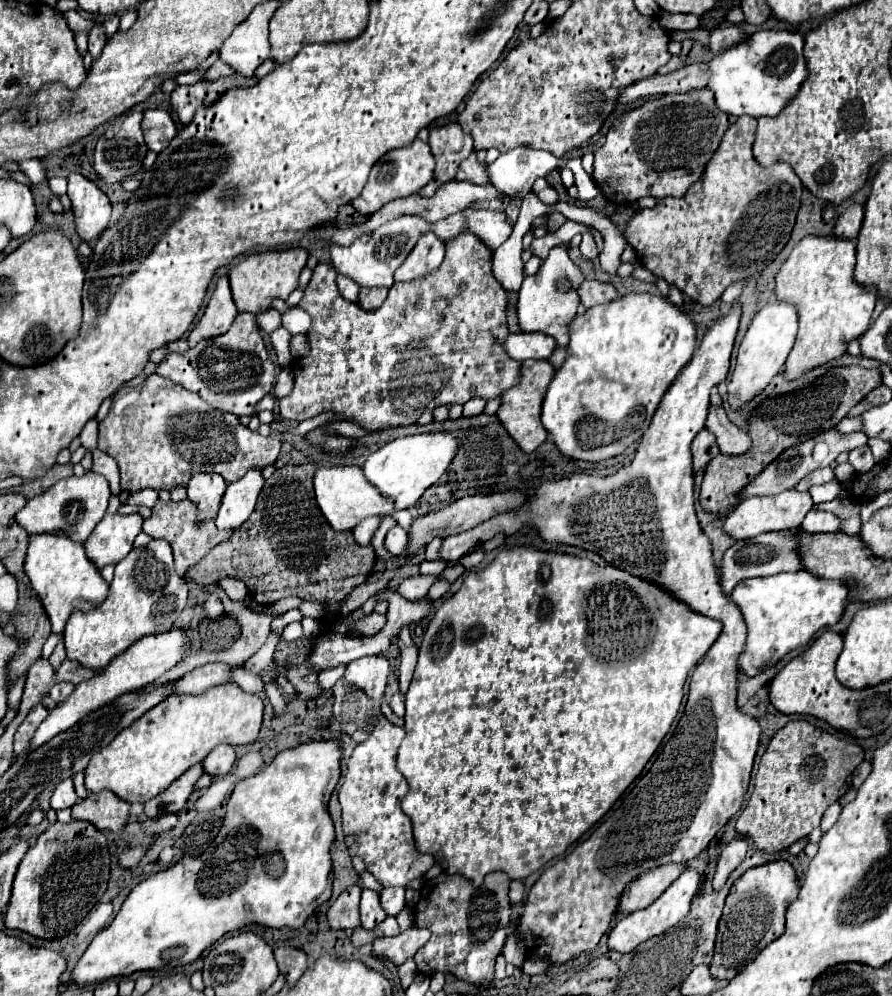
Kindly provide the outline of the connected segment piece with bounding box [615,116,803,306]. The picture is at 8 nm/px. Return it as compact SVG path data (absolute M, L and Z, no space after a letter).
M739 116L737 122L725 132L719 150L705 168L703 178L695 182L683 198L659 200L653 208L637 210L625 226L615 224L625 242L635 248L639 262L647 270L669 284L675 284L701 306L711 306L733 282L757 278L785 248L795 226L803 184L789 164L773 164L769 168L757 164L751 152L755 126L755 118Z

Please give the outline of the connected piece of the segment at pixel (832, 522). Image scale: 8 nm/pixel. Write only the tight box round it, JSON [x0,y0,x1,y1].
[801,510,841,534]

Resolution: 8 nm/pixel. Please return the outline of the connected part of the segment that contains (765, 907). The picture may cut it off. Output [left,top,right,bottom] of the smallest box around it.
[711,860,799,980]

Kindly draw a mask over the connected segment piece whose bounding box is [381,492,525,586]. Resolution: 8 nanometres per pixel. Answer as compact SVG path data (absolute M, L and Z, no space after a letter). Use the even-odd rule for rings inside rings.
M501 492L501 494L491 494L491 496L463 496L463 498L459 498L457 502L449 504L449 506L445 506L445 508L441 508L441 510L429 512L429 514L425 514L425 516L417 516L417 518L413 520L413 526L407 530L407 534L409 534L409 544L407 544L405 552L399 554L399 556L395 556L395 558L387 564L387 572L381 576L383 584L387 586L389 580L395 576L395 572L397 572L403 564L407 564L409 558L415 556L417 550L419 550L421 546L427 546L433 538L447 538L447 536L453 536L453 534L461 534L461 532L471 530L473 526L479 526L481 522L489 520L493 514L519 508L523 502L525 502L525 498L523 498L521 494L517 494L517 492L507 492L507 494Z

